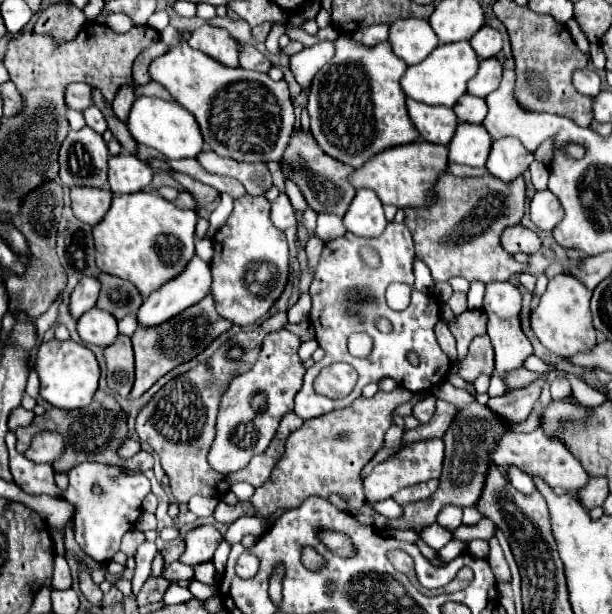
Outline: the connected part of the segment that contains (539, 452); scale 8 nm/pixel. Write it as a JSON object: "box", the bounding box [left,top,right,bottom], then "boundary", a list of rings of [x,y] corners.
{"box":[488,430,588,496],"boundary":[[[534,430],[528,436],[508,432],[500,440],[496,440],[496,444],[494,444],[494,448],[492,448],[492,452],[488,456],[496,466],[506,468],[506,466],[514,464],[514,466],[522,468],[526,474],[542,476],[550,486],[564,486],[564,488],[570,490],[572,496],[576,496],[578,488],[582,488],[588,482],[588,474],[580,466],[580,462],[560,442],[548,440],[540,430]]]}

